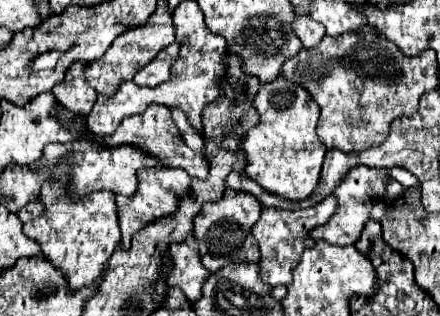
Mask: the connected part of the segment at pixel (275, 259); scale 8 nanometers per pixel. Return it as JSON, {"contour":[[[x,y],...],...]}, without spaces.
{"contour":[[[326,196],[322,202],[318,202],[312,208],[298,208],[298,210],[264,208],[262,210],[260,220],[252,228],[252,234],[256,236],[258,248],[260,248],[258,268],[264,284],[278,286],[278,284],[288,284],[288,280],[292,280],[292,268],[296,266],[300,252],[304,252],[304,248],[314,244],[308,238],[308,232],[314,228],[314,224],[322,224],[324,220],[328,220],[328,216],[332,216],[334,210],[336,210],[334,196]]]}

